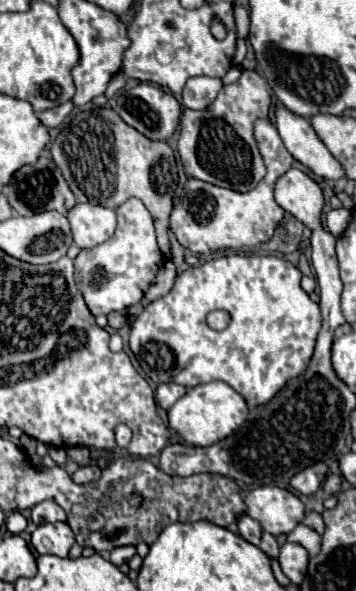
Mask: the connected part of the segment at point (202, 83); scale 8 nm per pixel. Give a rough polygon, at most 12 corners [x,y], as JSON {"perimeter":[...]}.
{"perimeter":[[193,76],[183,88],[183,106],[203,110],[215,100],[219,78]]}

